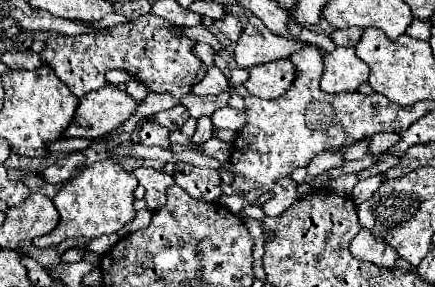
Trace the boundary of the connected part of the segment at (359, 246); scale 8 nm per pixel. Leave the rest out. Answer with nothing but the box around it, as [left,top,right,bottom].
[349,230,397,268]

